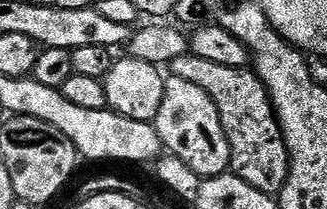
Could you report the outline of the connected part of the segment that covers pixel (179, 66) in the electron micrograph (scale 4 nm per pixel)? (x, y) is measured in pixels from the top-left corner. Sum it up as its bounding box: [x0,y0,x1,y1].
[172,55,290,192]

